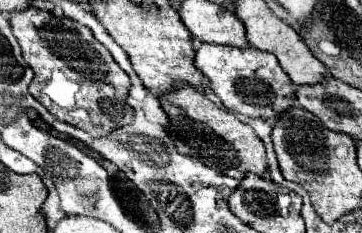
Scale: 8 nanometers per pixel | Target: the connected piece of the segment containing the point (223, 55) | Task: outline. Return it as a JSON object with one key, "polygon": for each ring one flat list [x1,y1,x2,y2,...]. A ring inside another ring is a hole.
{"polygon":[[202,43,202,47,196,51,196,67,210,79,212,91,222,99,224,107,234,113,276,119,294,105,296,89,272,53,264,53,254,47,238,49]]}

